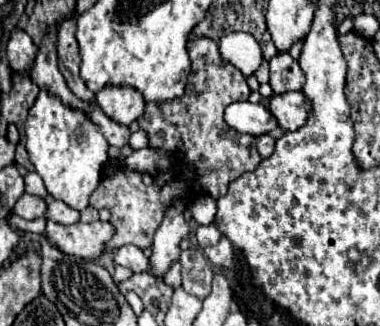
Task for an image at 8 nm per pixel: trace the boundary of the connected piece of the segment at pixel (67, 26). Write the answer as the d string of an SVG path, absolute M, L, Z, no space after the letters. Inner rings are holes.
M69 17L63 25L57 29L57 53L59 53L59 71L63 73L67 87L81 97L83 101L91 101L95 97L93 91L89 91L79 77L79 49L77 49L77 39L75 39L75 19Z

